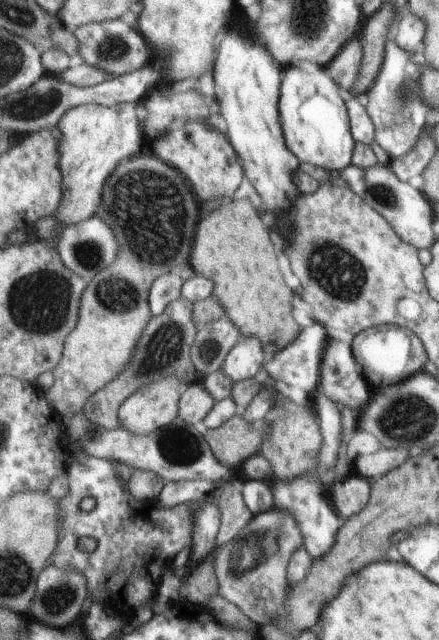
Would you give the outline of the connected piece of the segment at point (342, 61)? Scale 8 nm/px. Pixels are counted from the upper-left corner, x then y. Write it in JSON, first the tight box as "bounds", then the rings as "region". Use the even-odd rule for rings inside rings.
{"bounds":[327,37,364,94],"region":[[[353,37],[340,54],[327,65],[328,73],[345,94],[356,82],[356,76],[360,72],[361,58],[364,58],[363,53],[359,38]]]}

